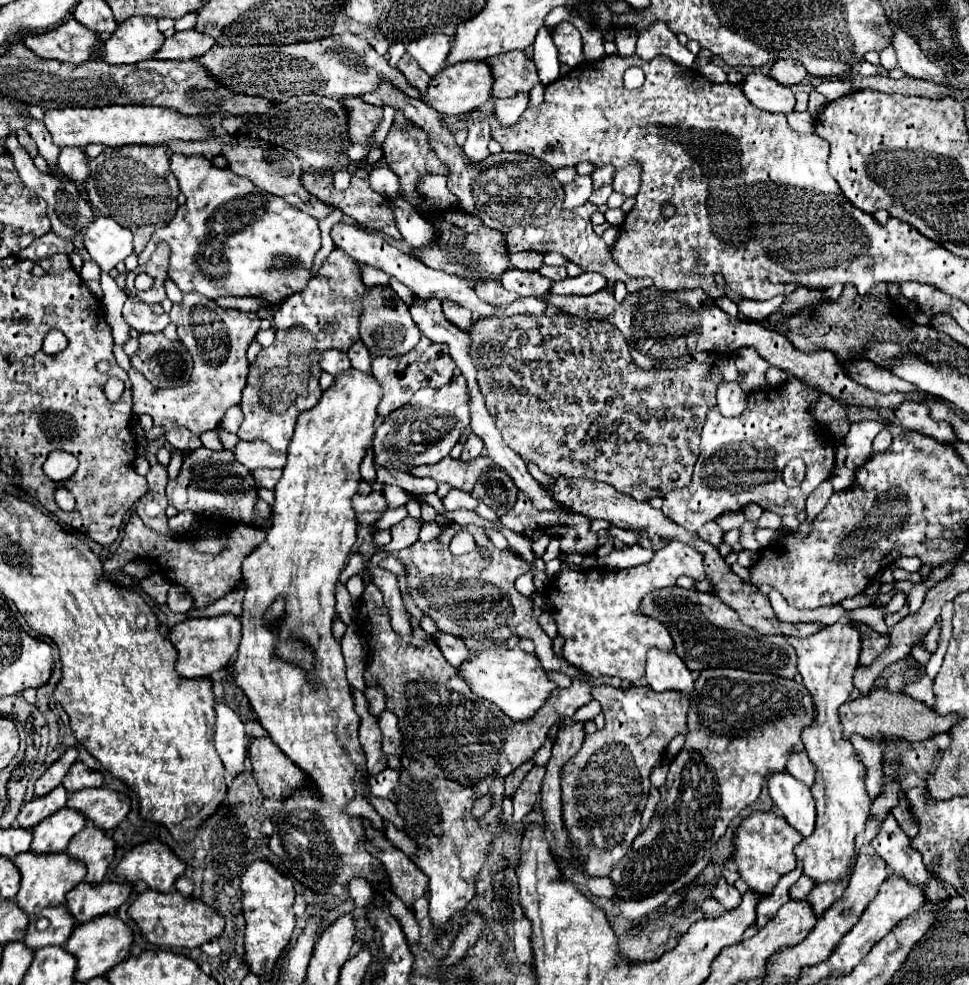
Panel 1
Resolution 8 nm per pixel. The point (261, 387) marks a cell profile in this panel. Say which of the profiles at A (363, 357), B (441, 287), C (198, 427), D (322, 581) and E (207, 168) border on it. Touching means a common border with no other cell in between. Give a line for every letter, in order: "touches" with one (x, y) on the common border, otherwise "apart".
A: touches (351, 345)
B: touches (346, 253)
C: touches (244, 386)
D: touches (299, 415)
E: touches (296, 292)

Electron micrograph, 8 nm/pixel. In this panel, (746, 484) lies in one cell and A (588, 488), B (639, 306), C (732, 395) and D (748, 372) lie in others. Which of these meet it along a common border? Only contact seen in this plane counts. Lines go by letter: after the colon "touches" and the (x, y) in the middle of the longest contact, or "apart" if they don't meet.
A: touches (669, 518)
B: touches (807, 383)
C: touches (732, 416)
D: touches (757, 389)

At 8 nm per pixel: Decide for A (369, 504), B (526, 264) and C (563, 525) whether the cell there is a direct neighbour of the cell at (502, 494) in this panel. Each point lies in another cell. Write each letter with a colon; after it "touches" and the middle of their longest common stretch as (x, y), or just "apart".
A: apart
B: apart
C: touches (513, 505)

